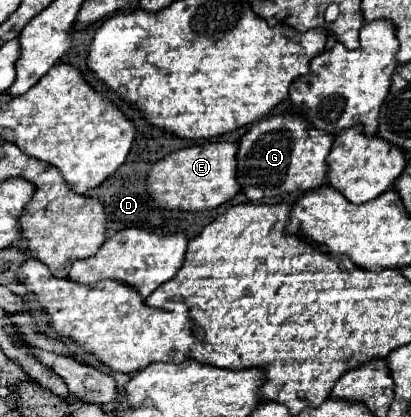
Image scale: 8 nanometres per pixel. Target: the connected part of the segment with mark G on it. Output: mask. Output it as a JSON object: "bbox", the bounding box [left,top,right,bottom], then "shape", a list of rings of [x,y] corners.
{"bbox":[238,113,334,201],"shape":[[[286,113],[286,115],[268,115],[260,121],[256,121],[250,131],[240,139],[238,143],[238,181],[242,191],[250,201],[262,201],[264,197],[280,197],[280,193],[292,193],[292,191],[308,191],[324,183],[328,173],[326,157],[332,149],[334,135],[322,133],[322,129],[304,127],[304,117],[298,113]]]}

